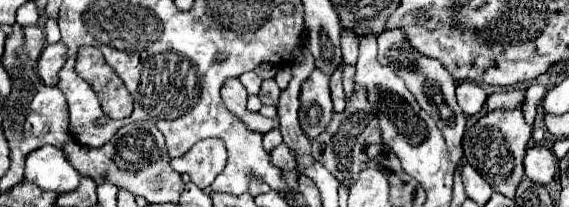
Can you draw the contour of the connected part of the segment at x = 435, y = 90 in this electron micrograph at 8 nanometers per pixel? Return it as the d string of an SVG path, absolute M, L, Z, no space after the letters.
M386 30L378 36L378 62L382 66L392 68L406 82L406 88L414 94L420 108L426 110L434 118L436 126L442 130L442 134L446 138L450 160L458 168L462 162L462 156L464 156L462 136L464 136L464 128L466 128L466 118L464 118L464 112L458 108L458 102L454 96L454 88L456 88L454 78L442 68L442 64L438 64L438 60L430 60L430 58L422 56L420 52L414 52L414 48L410 48L402 30Z

